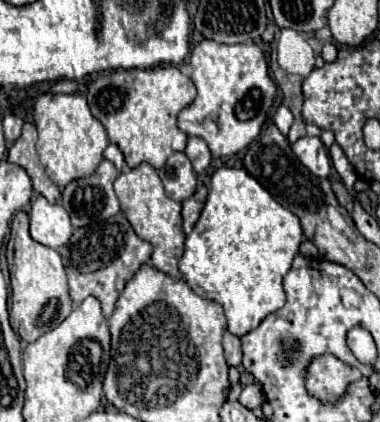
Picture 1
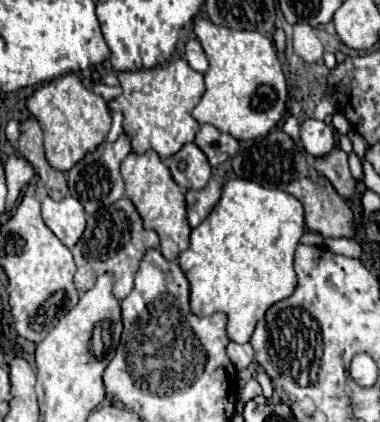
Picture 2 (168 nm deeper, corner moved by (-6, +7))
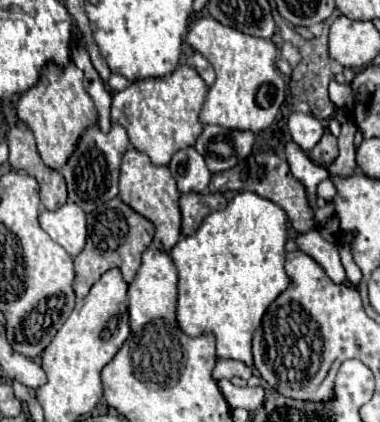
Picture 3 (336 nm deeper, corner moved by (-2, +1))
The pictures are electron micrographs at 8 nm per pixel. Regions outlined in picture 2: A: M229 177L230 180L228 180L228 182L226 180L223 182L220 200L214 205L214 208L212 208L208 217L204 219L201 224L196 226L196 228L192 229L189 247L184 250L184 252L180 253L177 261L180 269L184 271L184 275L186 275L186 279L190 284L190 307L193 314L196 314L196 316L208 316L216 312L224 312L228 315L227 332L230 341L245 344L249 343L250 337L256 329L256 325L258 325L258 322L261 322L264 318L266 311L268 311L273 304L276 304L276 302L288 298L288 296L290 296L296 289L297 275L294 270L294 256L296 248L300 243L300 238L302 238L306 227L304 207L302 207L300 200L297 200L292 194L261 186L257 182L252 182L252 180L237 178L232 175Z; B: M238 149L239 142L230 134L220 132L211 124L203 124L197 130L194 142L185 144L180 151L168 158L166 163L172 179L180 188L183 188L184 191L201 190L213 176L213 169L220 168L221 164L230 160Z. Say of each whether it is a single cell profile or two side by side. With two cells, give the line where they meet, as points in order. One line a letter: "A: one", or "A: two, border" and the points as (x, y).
A: one
B: two, border (193, 142), (205, 156), (213, 168)

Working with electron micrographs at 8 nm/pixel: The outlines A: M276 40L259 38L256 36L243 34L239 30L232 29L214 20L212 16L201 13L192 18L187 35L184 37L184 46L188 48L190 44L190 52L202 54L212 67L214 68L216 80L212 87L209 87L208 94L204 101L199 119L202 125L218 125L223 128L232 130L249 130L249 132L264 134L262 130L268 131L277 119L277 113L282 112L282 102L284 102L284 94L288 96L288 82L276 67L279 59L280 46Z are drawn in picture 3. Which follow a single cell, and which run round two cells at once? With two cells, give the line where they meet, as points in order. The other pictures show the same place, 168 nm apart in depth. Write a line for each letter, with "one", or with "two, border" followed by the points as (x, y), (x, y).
A: one

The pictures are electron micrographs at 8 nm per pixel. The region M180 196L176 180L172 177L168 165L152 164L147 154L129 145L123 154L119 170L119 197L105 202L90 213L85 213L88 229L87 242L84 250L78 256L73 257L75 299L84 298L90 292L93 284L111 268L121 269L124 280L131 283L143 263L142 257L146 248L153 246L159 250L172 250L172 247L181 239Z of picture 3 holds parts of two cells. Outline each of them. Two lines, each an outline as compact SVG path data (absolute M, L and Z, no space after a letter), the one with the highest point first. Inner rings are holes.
M129 145L123 154L119 170L119 197L122 202L152 222L155 228L152 246L159 250L170 251L181 239L180 196L168 165L152 164L147 154Z
M120 197L100 205L96 210L85 213L88 236L84 250L73 257L75 277L73 290L75 299L84 298L93 284L111 268L121 269L124 280L131 283L143 263L143 252L153 245L154 225L142 214L122 202Z

